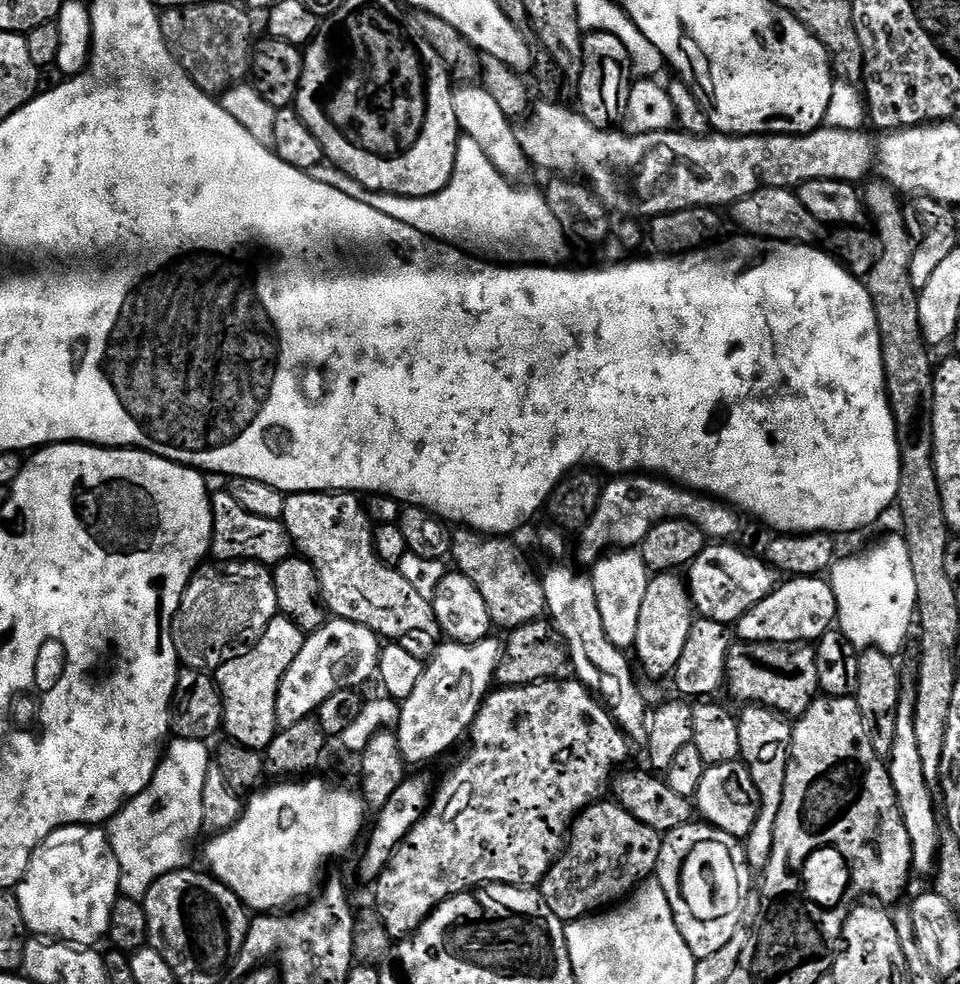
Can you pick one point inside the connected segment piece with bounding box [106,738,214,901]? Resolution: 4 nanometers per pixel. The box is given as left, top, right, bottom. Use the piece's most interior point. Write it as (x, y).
(153, 834)

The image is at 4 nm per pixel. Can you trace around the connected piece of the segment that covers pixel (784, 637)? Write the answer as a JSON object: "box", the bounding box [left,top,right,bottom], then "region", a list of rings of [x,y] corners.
{"box":[734,576,836,646],"region":[[[797,576],[785,579],[769,596],[762,598],[762,602],[758,602],[758,606],[751,608],[735,625],[734,632],[744,642],[757,640],[796,646],[801,642],[819,641],[836,623],[836,599],[831,583],[820,576]]]}

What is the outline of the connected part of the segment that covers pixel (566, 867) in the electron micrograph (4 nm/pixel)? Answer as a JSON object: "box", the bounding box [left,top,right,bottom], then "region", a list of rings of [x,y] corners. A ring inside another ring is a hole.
{"box":[538,802,661,922],"region":[[[593,802],[577,816],[572,823],[572,830],[566,840],[566,847],[560,857],[552,864],[552,869],[539,884],[538,890],[544,896],[546,906],[554,910],[554,914],[565,922],[580,920],[591,916],[617,902],[643,884],[656,871],[658,854],[660,853],[661,833],[656,832],[644,822],[640,822],[632,813],[620,807],[616,802]]]}

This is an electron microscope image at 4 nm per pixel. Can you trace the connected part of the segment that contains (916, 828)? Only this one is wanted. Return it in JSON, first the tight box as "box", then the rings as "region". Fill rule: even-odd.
{"box":[886,674,942,874],"region":[[[908,674],[904,676],[904,689],[902,690],[902,698],[898,702],[898,730],[894,734],[894,746],[892,747],[892,754],[891,756],[887,757],[886,763],[888,765],[888,773],[890,774],[890,778],[892,779],[892,785],[894,786],[894,794],[896,795],[896,801],[900,803],[900,809],[902,810],[902,818],[906,822],[906,830],[910,834],[910,846],[912,847],[912,867],[913,869],[919,870],[920,868],[924,872],[928,872],[928,874],[935,873],[936,866],[938,863],[938,857],[940,854],[940,837],[942,835],[942,829],[940,829],[940,824],[942,828],[942,820],[940,817],[940,820],[938,817],[936,817],[936,806],[938,810],[938,804],[936,801],[936,804],[934,801],[932,801],[932,796],[934,796],[934,790],[931,786],[928,785],[926,782],[926,774],[922,770],[922,761],[920,761],[919,755],[918,755],[918,742],[915,740],[914,735],[914,706],[916,705],[916,677],[915,675]]]}

